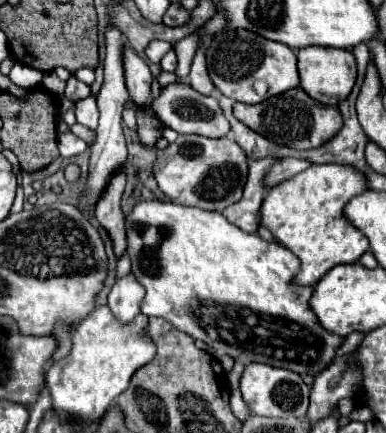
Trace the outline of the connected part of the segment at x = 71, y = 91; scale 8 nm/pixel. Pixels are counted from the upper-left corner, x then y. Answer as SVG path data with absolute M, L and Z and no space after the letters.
M74 75L66 81L68 85L66 85L66 91L64 91L64 95L70 99L70 101L80 101L80 99L84 99L84 97L88 97L90 95L90 87L86 85L86 83L82 83L82 81L78 81Z

